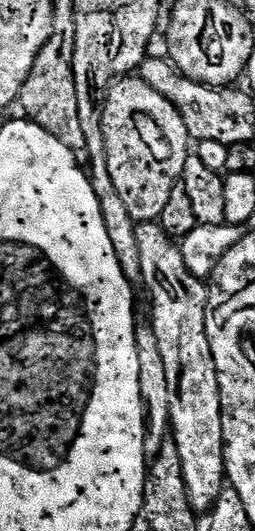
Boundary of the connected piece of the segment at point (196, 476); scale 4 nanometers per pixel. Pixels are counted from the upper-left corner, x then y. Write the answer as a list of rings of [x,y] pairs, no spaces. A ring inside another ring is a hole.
[[[157,222],[137,224],[136,234],[143,284],[148,285],[148,293],[152,296],[150,327],[154,335],[158,335],[158,348],[170,386],[170,439],[175,442],[178,457],[182,459],[182,477],[186,479],[192,508],[204,515],[216,508],[216,500],[226,488],[218,371],[206,335],[210,289],[201,278],[190,275],[179,244]]]

